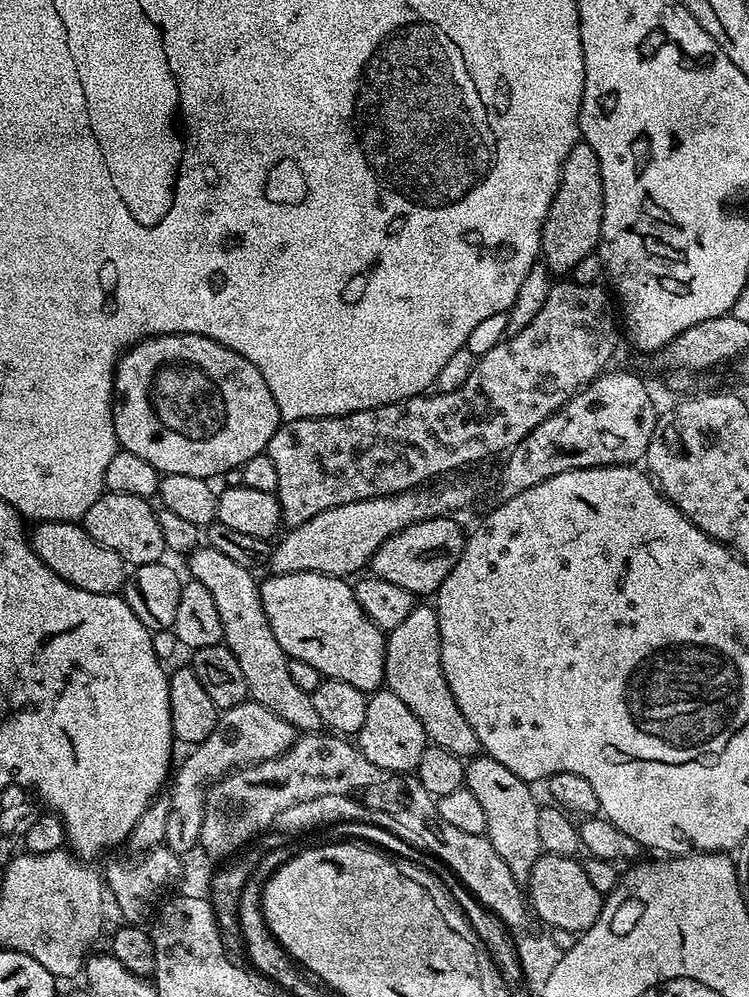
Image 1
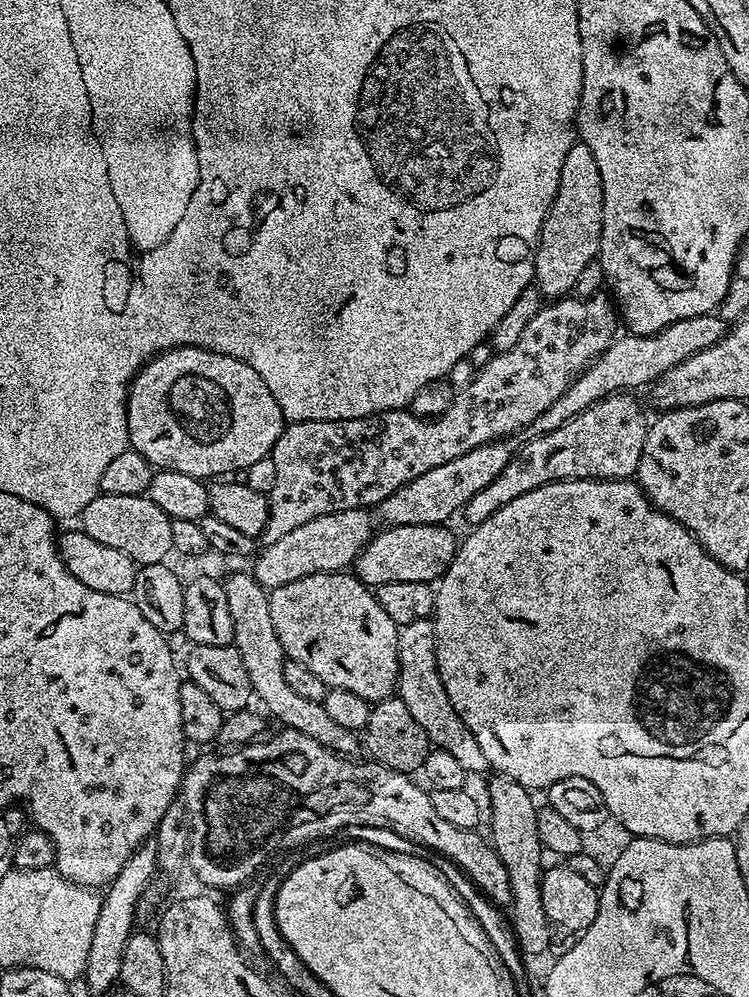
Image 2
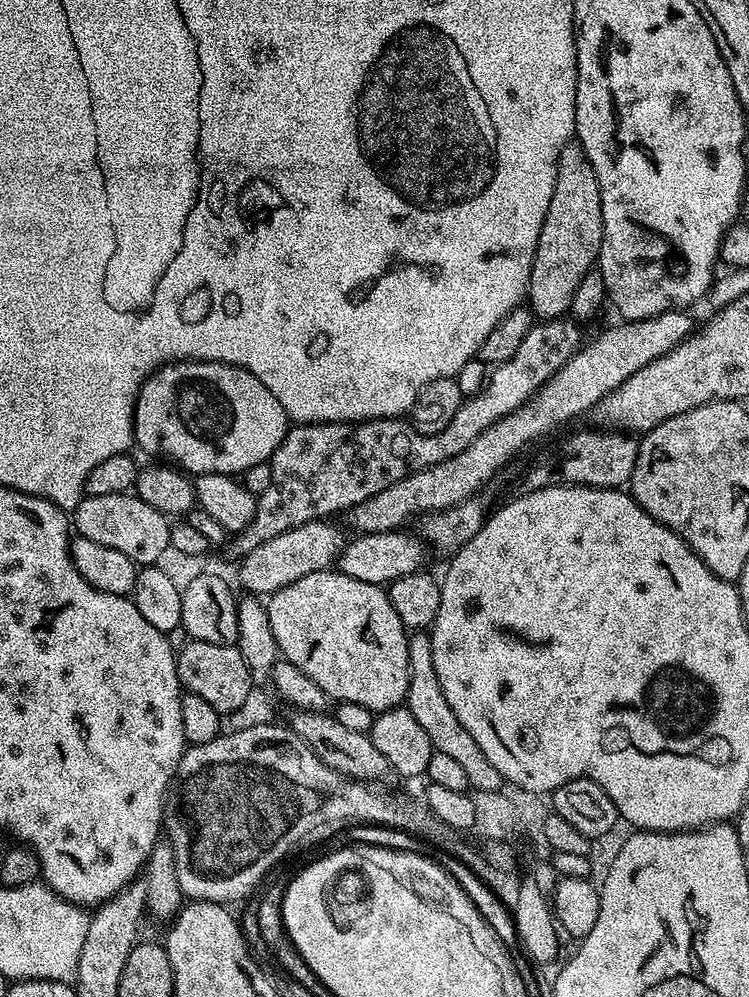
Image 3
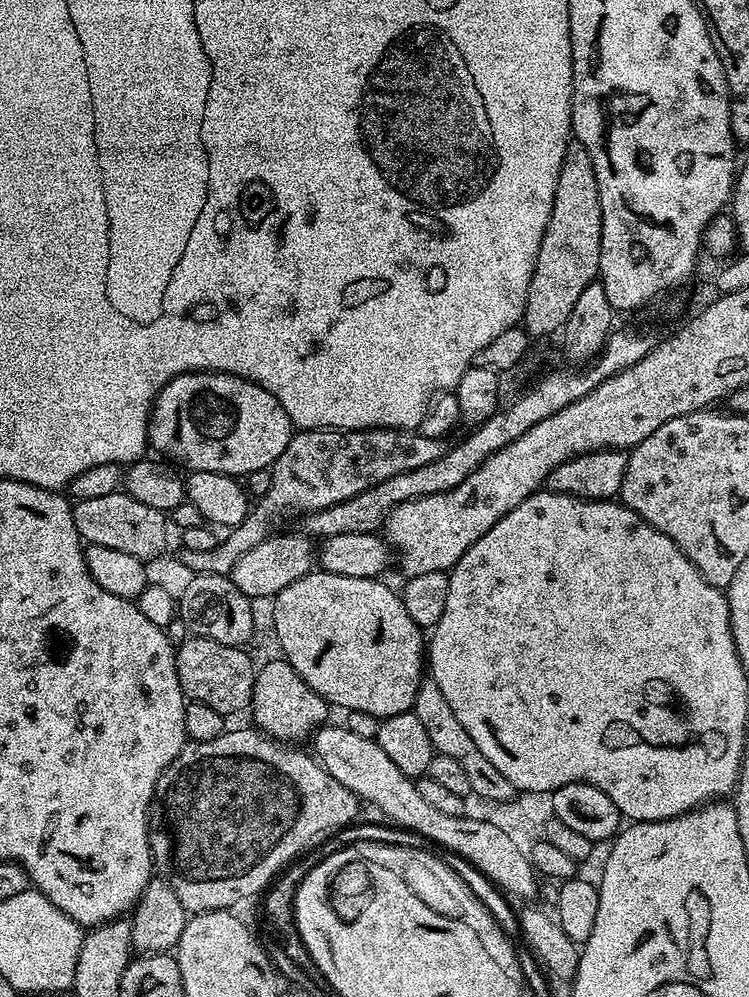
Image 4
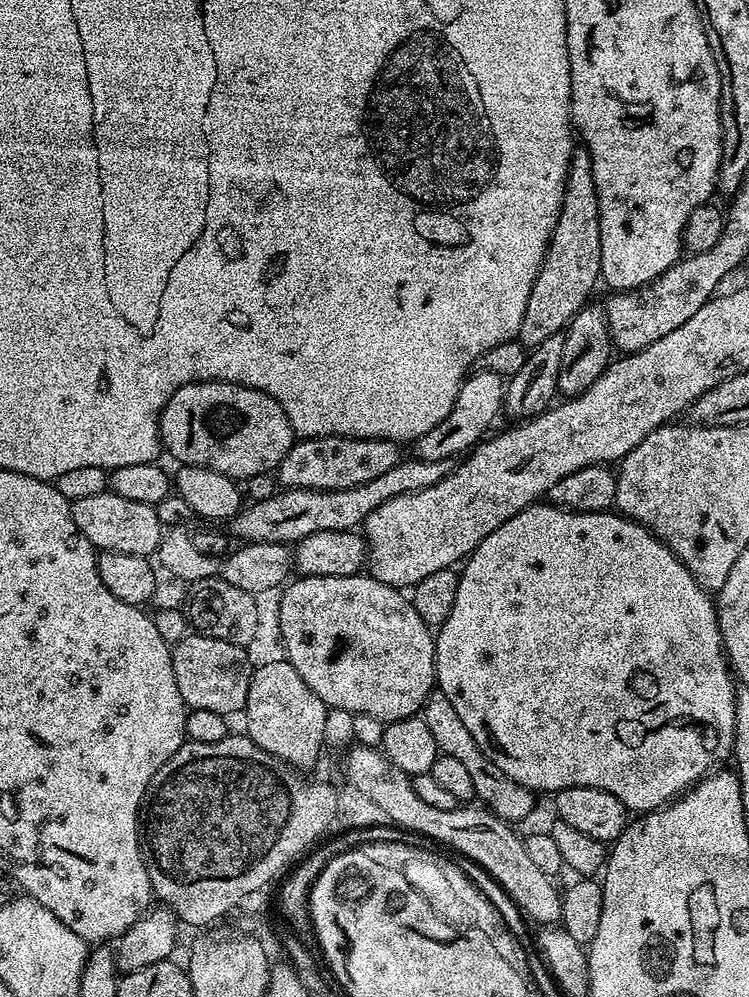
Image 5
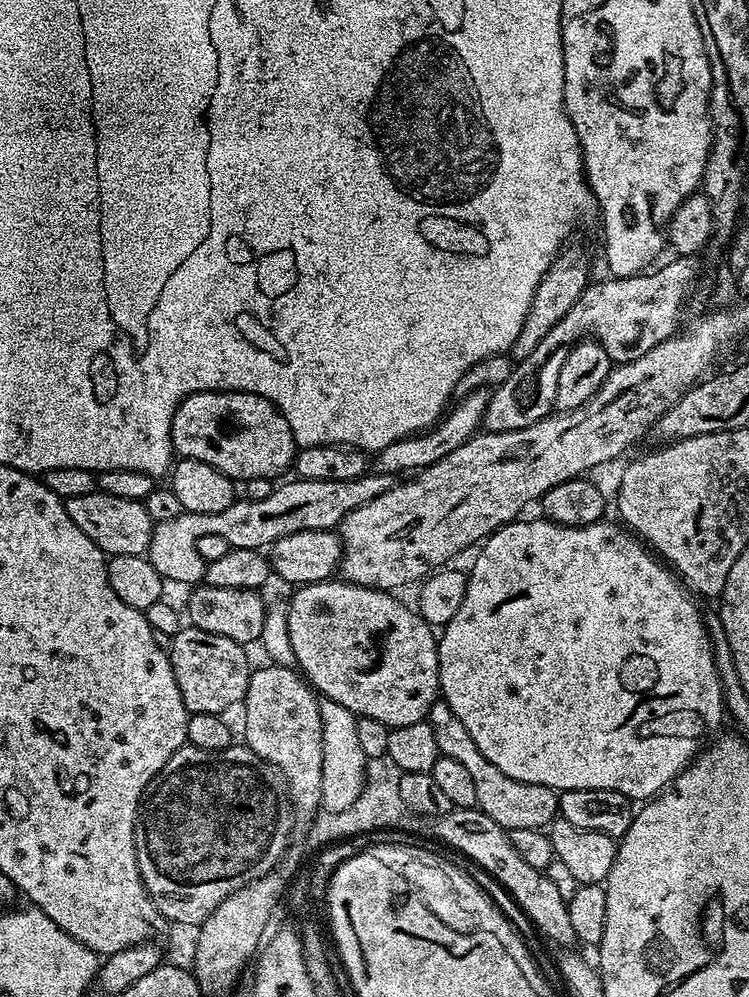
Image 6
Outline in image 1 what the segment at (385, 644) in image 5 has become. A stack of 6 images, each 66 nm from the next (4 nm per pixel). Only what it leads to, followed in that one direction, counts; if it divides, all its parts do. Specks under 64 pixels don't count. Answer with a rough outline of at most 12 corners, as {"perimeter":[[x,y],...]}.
{"perimeter":[[347,579],[259,581],[287,656],[366,694],[384,684],[386,634]]}

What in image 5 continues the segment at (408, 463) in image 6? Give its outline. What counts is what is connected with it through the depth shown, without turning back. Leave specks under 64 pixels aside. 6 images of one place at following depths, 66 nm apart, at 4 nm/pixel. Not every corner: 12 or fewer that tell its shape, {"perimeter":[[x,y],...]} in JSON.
{"perimeter":[[465,376],[450,414],[415,440],[415,459],[471,452],[505,411],[505,377]]}

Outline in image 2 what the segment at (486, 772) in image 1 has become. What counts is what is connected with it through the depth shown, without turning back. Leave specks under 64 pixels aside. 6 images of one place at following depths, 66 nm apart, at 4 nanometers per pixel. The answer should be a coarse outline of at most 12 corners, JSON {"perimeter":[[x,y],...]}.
{"perimeter":[[488,784],[490,843],[510,874],[512,935],[550,948],[540,878],[546,852],[533,793]]}

